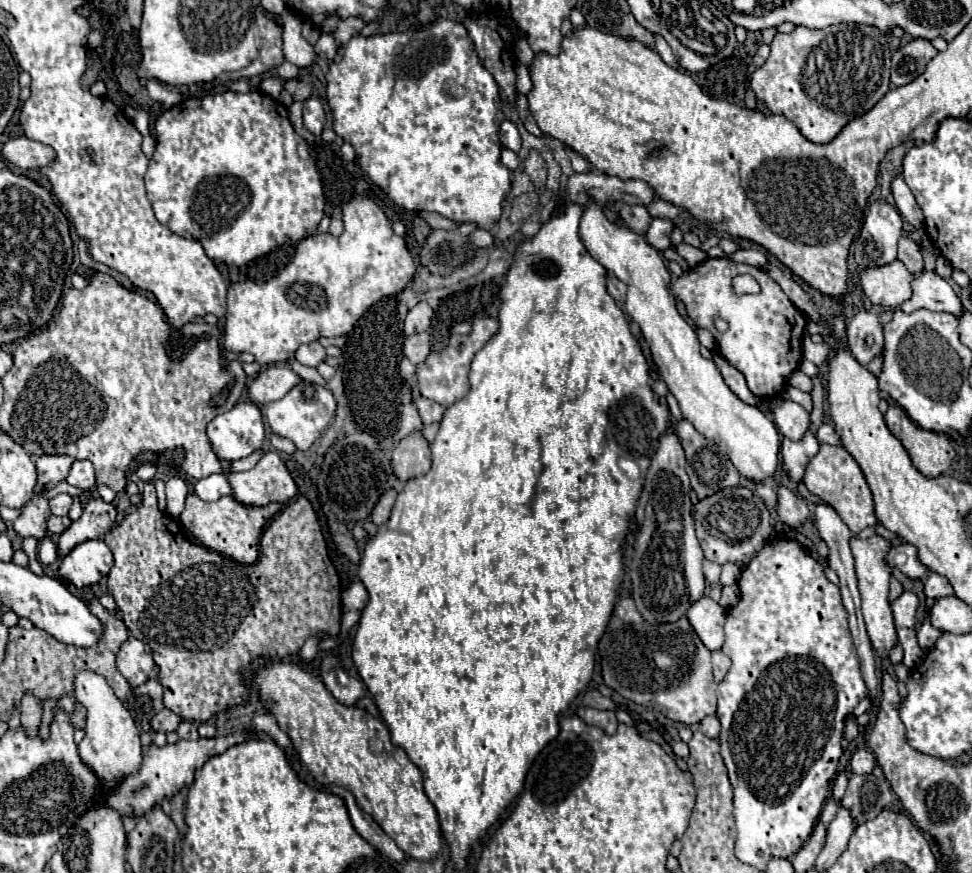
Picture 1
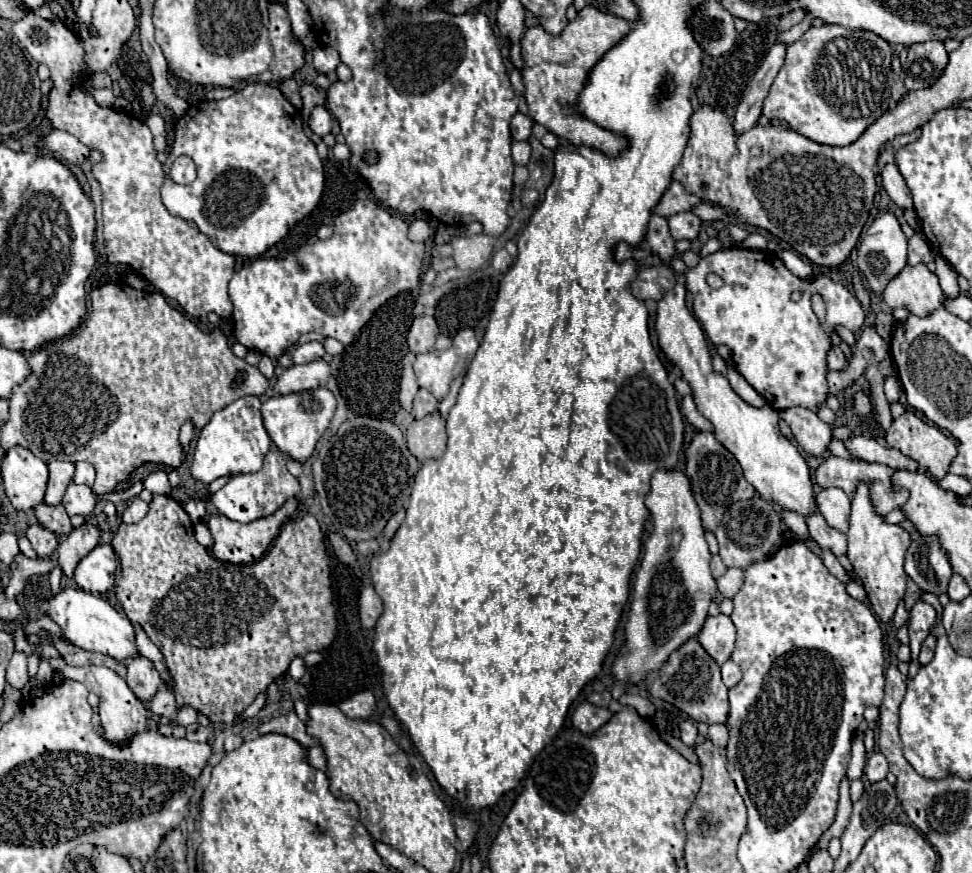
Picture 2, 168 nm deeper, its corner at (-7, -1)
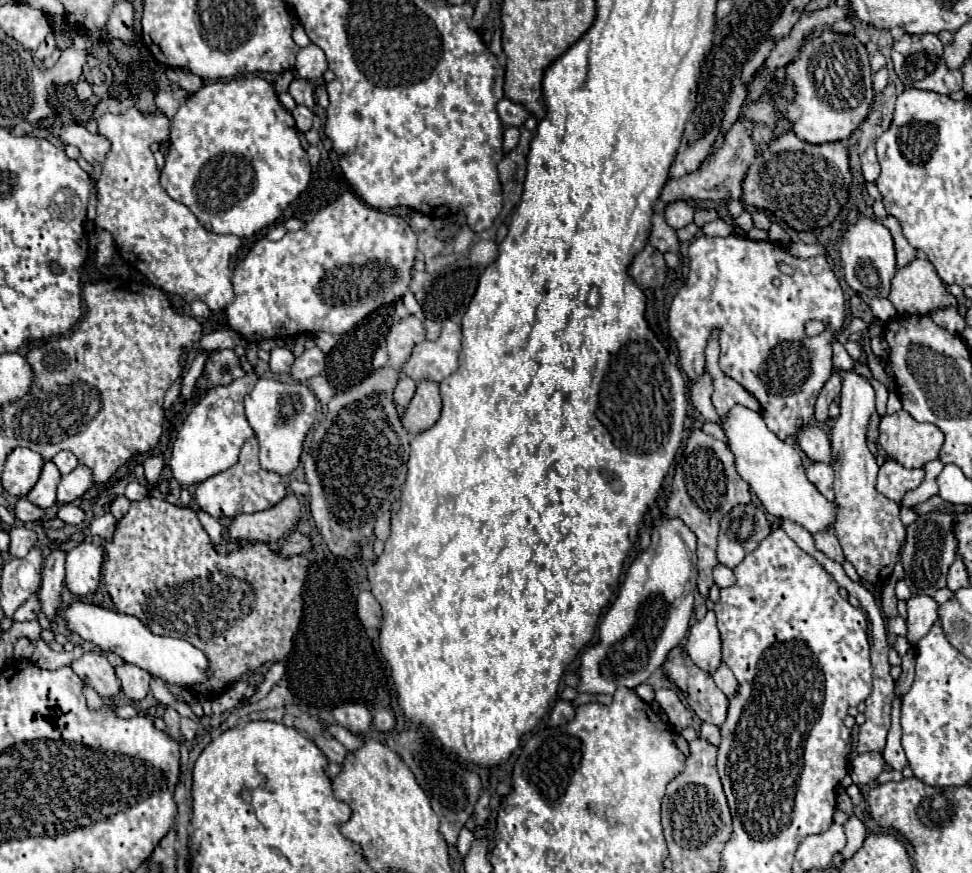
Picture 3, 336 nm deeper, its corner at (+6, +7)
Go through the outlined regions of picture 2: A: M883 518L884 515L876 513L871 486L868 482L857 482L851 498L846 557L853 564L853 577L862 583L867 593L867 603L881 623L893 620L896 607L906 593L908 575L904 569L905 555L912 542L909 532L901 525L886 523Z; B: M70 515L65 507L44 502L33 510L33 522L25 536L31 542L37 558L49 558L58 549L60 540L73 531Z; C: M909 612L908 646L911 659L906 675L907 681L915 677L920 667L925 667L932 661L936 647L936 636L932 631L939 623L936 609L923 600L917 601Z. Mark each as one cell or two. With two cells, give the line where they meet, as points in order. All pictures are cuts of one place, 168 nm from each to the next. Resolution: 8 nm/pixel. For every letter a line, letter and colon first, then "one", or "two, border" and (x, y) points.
A: one
B: two, border (33, 521), (35, 520), (48, 528), (60, 539)
C: two, border (932, 634), (924, 640), (916, 655), (915, 661), (920, 666)

